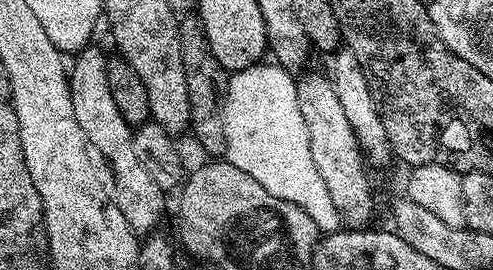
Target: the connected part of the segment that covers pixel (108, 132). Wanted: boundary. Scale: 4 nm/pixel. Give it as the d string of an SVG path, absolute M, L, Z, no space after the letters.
M90 44L80 51L72 59L69 75L69 91L71 92L71 104L75 108L75 120L79 120L79 128L83 128L85 139L89 141L90 147L99 155L100 161L109 165L109 170L113 173L113 182L111 178L111 193L113 203L119 208L119 212L123 212L123 220L127 220L127 224L131 224L138 236L148 235L150 232L156 231L157 226L161 222L161 217L165 214L165 198L166 191L159 188L159 184L155 184L155 180L151 180L151 175L143 169L143 164L139 164L139 156L135 156L135 144L133 143L134 127L127 124L127 120L123 120L119 108L115 104L115 99L111 96L111 84L107 84L107 64L109 58L104 54L96 44Z

